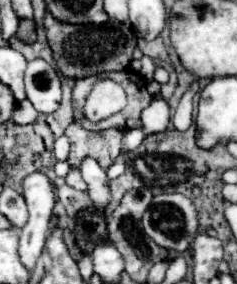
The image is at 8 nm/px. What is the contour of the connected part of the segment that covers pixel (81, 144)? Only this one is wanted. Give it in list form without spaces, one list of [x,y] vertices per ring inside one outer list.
[[[71,123],[65,135],[71,139],[71,153],[67,159],[69,165],[79,167],[85,157],[93,157],[99,165],[103,165],[103,169],[107,169],[119,157],[123,131],[117,127],[93,133],[83,129],[79,123]]]

